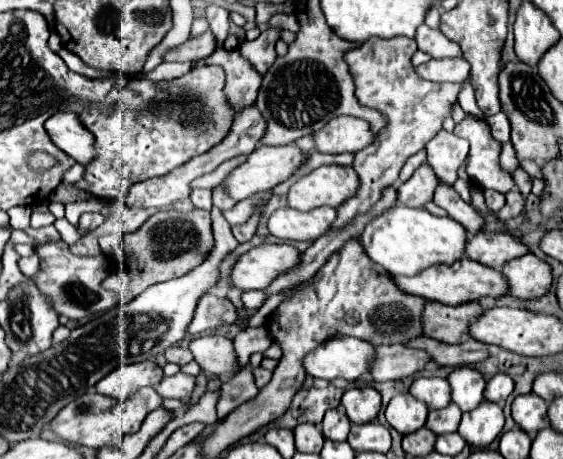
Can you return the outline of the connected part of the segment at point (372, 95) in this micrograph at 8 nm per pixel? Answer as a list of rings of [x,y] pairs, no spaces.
[[[396,36],[388,40],[370,38],[360,48],[354,48],[346,54],[346,62],[354,76],[356,96],[360,104],[386,112],[390,122],[378,132],[374,144],[354,154],[354,170],[360,176],[358,196],[338,208],[338,218],[332,228],[342,228],[344,224],[348,224],[348,220],[352,220],[352,216],[372,208],[372,204],[380,200],[382,188],[392,186],[398,180],[404,162],[412,154],[422,150],[426,142],[440,132],[442,122],[452,114],[452,108],[458,102],[458,92],[462,90],[462,84],[436,84],[416,74],[411,58],[417,49],[414,39]]]

